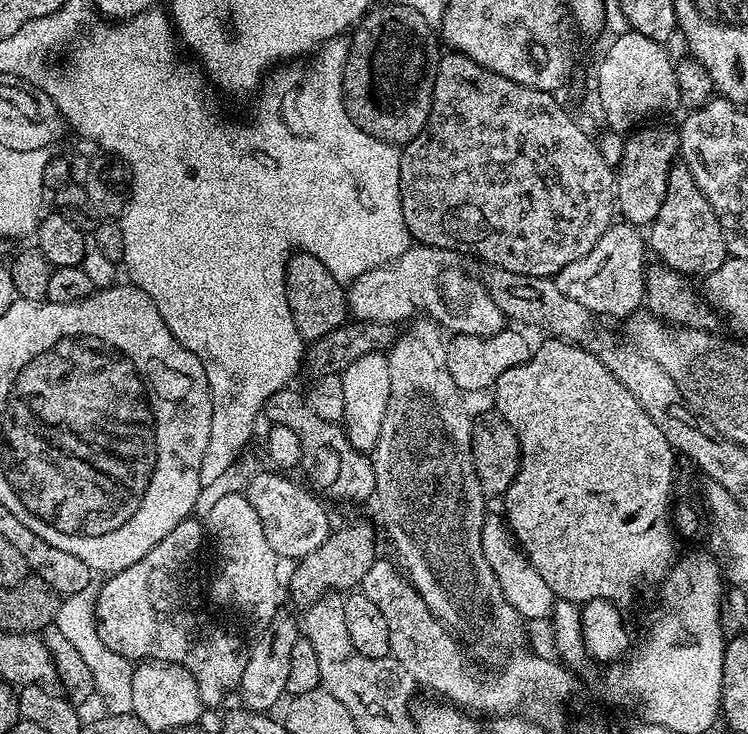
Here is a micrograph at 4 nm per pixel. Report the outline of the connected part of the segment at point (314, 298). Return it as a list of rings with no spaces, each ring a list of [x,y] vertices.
[[[293,253],[285,263],[285,284],[291,317],[305,342],[312,343],[345,323],[348,316],[345,291],[320,259],[308,253]]]

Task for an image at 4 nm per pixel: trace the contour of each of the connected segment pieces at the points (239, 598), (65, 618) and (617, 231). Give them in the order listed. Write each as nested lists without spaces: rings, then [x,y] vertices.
[[[228,492],[218,497],[208,508],[206,532],[220,559],[216,564],[216,577],[212,580],[212,592],[210,588],[211,599],[213,596],[222,607],[233,608],[236,612],[257,612],[264,618],[271,618],[278,610],[279,604],[276,603],[280,600],[280,576],[276,573],[278,557],[274,550],[270,550],[270,542],[266,542],[266,534],[254,506],[250,506],[247,497],[241,493],[239,496],[236,492]]]
[[[88,585],[86,590],[65,597],[59,606],[55,626],[65,635],[66,639],[80,652],[93,676],[94,687],[99,697],[104,698],[104,710],[109,715],[131,715],[134,704],[133,694],[133,663],[117,652],[112,652],[100,638],[96,624],[96,597],[98,590],[95,585]]]
[[[613,222],[598,238],[594,250],[582,258],[566,265],[561,272],[556,273],[554,279],[558,290],[568,298],[572,298],[579,305],[584,306],[590,313],[601,316],[628,316],[636,307],[645,303],[644,277],[646,263],[644,264],[644,240],[640,237],[641,229],[635,224],[627,222]]]

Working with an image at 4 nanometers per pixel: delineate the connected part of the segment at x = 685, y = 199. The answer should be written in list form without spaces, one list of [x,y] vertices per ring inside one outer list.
[[[683,162],[673,164],[670,170],[666,198],[652,230],[659,261],[665,268],[673,268],[689,278],[704,278],[709,272],[718,270],[729,257],[722,226],[702,190],[698,190],[694,174],[690,174]]]

